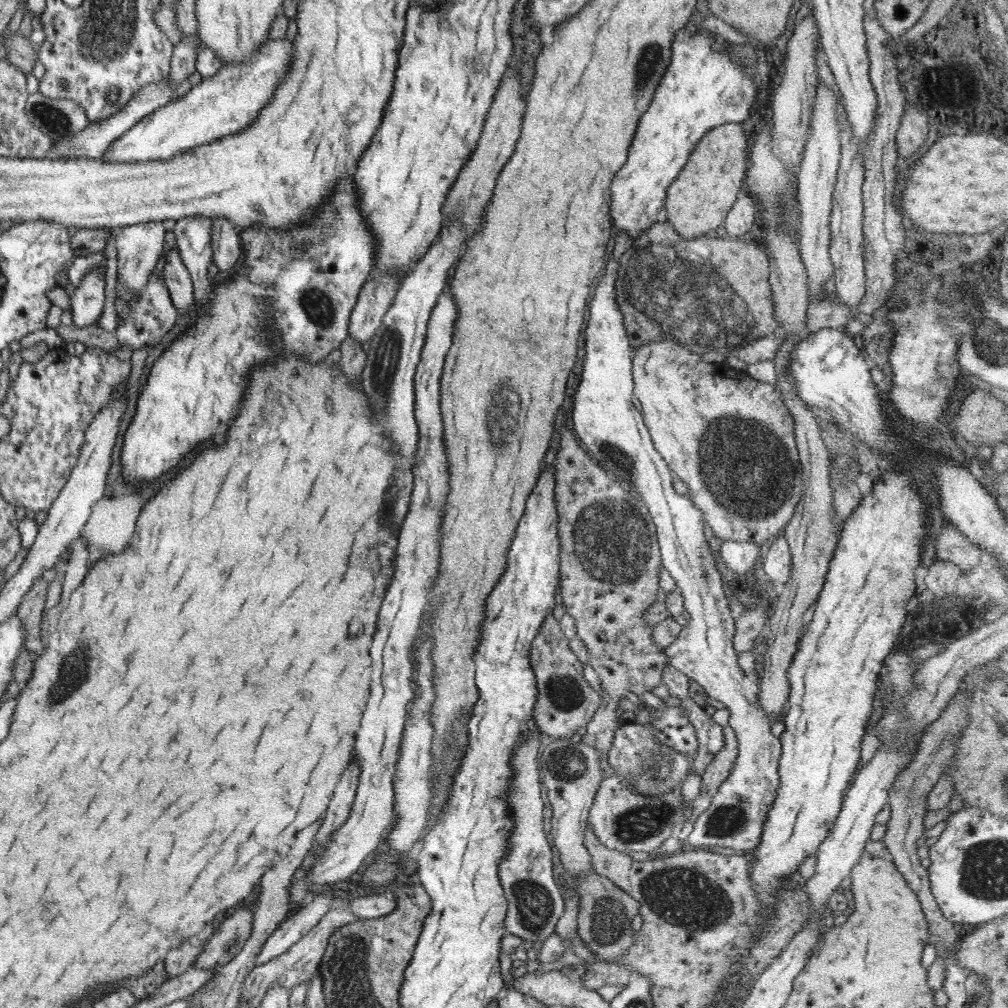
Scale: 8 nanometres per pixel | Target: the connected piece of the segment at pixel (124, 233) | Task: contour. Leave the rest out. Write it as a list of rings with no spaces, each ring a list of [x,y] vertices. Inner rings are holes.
[[[153,220],[132,224],[131,226],[121,228],[119,234],[114,238],[117,283],[126,288],[126,296],[129,296],[129,299],[136,299],[138,290],[143,288],[143,285],[147,282],[149,273],[154,270],[157,259],[161,254],[161,248],[163,248],[163,236],[165,236],[167,225],[165,222]]]

